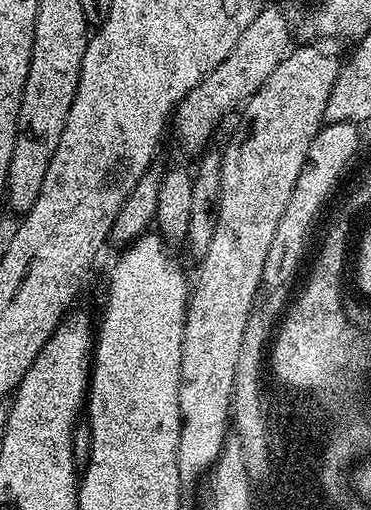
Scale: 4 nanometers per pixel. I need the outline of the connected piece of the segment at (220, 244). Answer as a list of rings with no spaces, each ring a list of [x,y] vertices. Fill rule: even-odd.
[[[314,45],[304,49],[295,48],[286,54],[280,67],[268,75],[268,83],[260,87],[250,100],[245,102],[246,122],[242,130],[230,141],[230,146],[222,153],[222,174],[220,175],[220,203],[216,219],[216,235],[197,266],[198,282],[193,282],[190,290],[190,304],[186,306],[184,323],[184,343],[180,359],[180,447],[178,448],[178,470],[183,486],[190,487],[202,477],[202,472],[213,470],[223,456],[226,432],[232,429],[231,405],[233,403],[233,380],[236,374],[236,359],[248,317],[258,300],[258,289],[263,288],[264,259],[268,259],[268,247],[276,236],[280,215],[292,199],[292,187],[300,179],[300,167],[304,167],[304,155],[308,146],[316,139],[324,125],[328,95],[338,78],[340,61],[330,53],[321,53]]]

